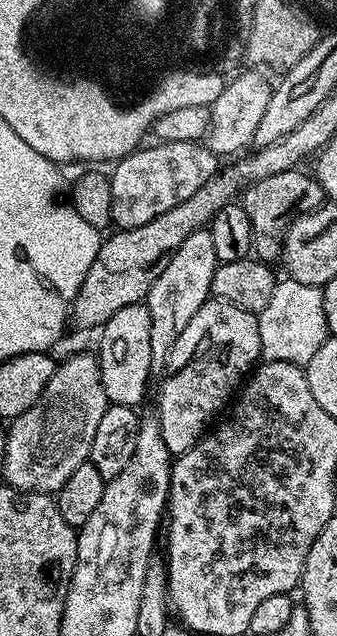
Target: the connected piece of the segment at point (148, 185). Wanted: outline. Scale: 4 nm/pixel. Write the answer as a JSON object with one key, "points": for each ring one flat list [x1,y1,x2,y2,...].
{"points":[[155,142,152,148,140,146,114,165,109,172,112,184,111,224,116,229,145,226,165,210,193,198,209,178,220,171,221,160,201,142]]}

